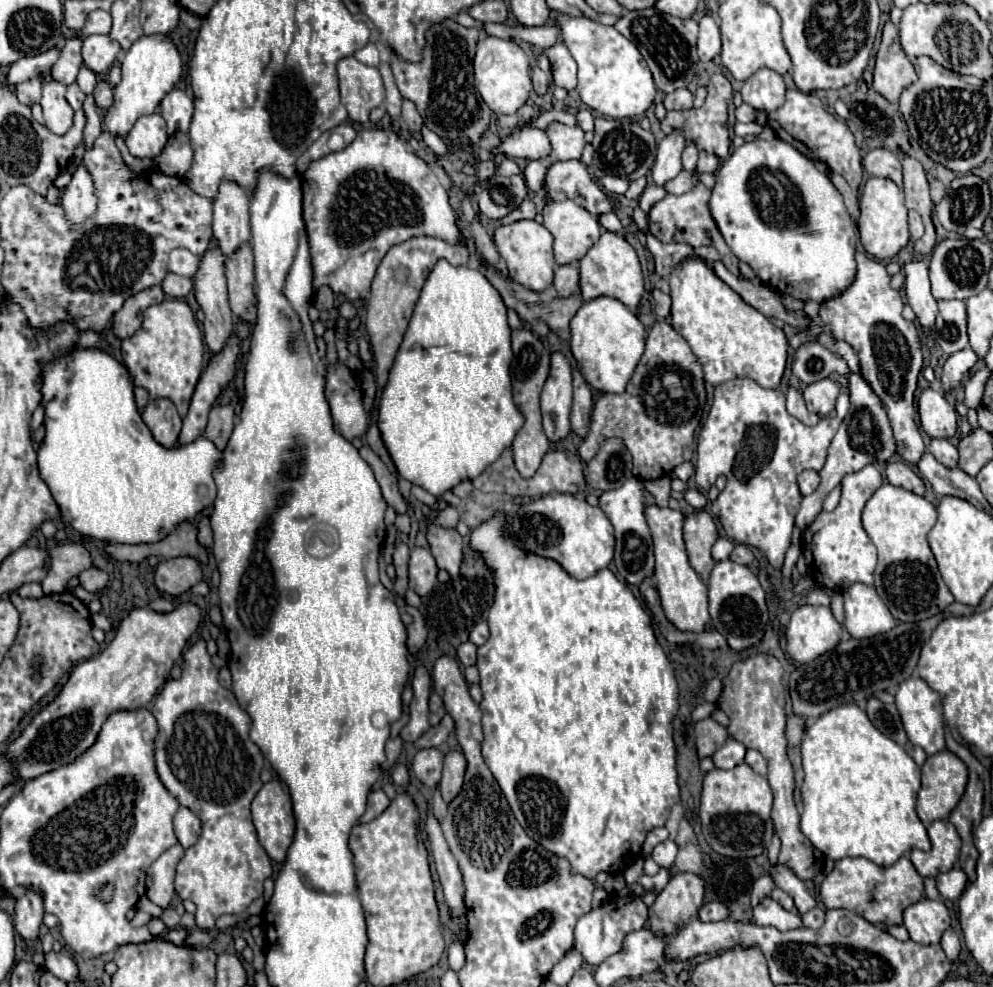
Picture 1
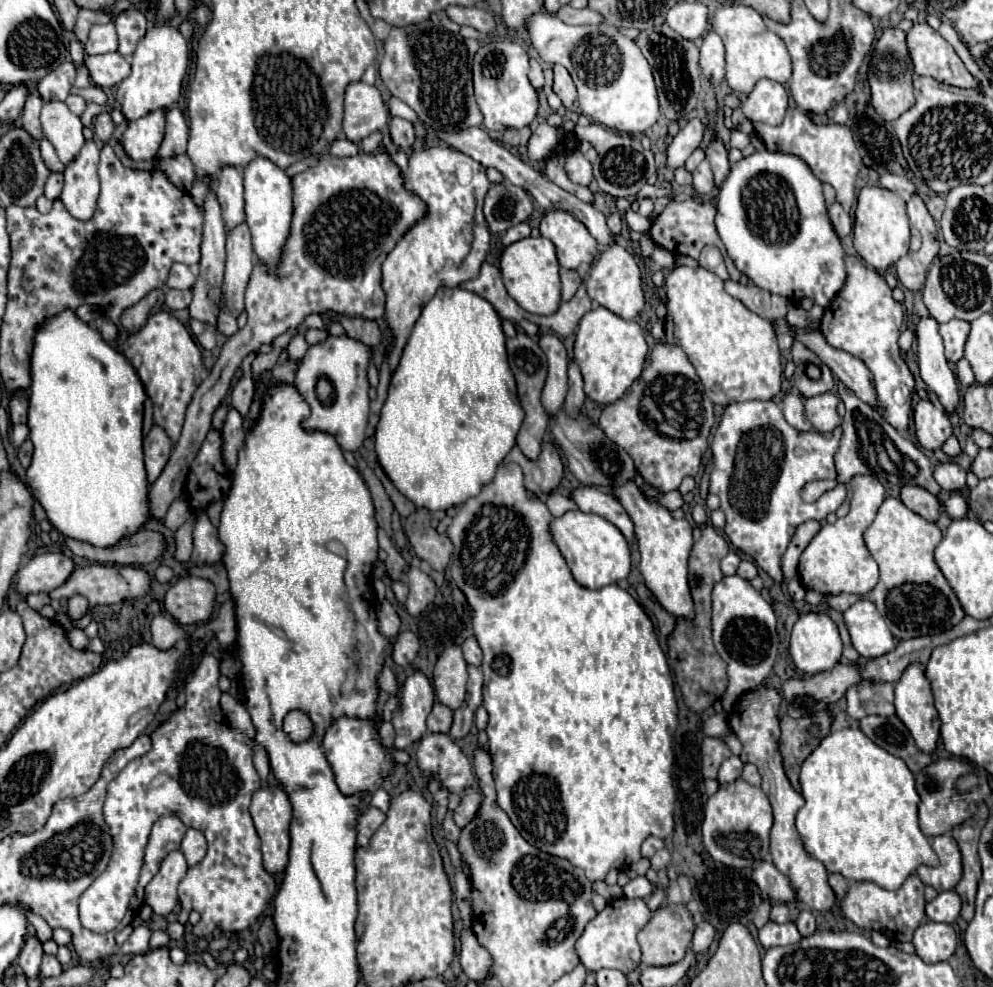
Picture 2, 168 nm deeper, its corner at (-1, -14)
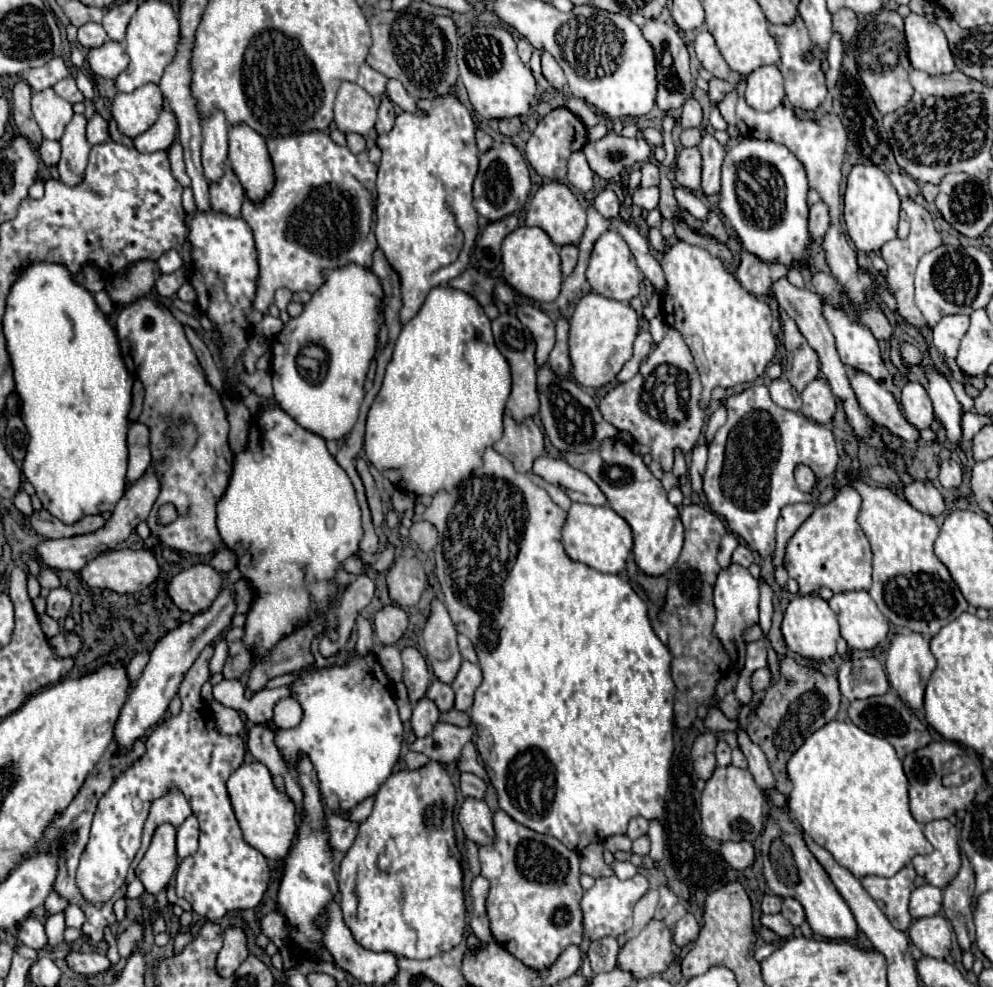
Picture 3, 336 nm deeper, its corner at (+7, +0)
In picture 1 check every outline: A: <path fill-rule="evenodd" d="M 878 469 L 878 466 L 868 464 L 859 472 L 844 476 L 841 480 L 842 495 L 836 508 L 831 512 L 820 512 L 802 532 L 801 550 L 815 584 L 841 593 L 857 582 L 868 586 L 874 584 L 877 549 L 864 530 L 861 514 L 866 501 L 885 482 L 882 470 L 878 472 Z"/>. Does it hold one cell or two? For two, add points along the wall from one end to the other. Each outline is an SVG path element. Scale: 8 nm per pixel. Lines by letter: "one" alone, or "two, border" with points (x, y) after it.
A: one

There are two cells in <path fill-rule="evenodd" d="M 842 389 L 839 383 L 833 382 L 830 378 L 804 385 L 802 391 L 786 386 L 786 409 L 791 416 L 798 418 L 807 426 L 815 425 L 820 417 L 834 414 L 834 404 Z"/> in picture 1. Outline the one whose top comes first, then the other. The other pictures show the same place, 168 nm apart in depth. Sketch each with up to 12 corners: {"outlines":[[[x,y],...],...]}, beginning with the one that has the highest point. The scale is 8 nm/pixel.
{"outlines":[[[830,378],[804,385],[807,410],[834,414],[842,386]],[[786,386],[786,409],[812,426],[820,417],[807,410],[803,391]]]}

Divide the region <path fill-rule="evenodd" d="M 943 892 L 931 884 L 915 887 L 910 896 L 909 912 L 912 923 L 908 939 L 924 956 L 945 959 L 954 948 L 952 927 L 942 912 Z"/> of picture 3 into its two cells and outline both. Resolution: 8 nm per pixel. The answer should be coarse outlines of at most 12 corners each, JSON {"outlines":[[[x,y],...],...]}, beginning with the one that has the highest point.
{"outlines":[[[931,884],[910,896],[912,921],[942,912],[943,892]],[[943,912],[912,921],[907,935],[924,956],[952,953]]]}

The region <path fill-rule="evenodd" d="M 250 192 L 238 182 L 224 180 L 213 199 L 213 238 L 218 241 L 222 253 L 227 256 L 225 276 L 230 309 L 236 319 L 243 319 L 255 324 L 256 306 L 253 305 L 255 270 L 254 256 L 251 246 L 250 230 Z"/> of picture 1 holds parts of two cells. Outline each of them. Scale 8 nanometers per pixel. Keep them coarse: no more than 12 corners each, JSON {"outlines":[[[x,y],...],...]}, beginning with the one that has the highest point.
{"outlines":[[[224,180],[213,238],[225,256],[251,241],[250,192]],[[251,241],[227,256],[225,276],[236,319],[255,324]]]}

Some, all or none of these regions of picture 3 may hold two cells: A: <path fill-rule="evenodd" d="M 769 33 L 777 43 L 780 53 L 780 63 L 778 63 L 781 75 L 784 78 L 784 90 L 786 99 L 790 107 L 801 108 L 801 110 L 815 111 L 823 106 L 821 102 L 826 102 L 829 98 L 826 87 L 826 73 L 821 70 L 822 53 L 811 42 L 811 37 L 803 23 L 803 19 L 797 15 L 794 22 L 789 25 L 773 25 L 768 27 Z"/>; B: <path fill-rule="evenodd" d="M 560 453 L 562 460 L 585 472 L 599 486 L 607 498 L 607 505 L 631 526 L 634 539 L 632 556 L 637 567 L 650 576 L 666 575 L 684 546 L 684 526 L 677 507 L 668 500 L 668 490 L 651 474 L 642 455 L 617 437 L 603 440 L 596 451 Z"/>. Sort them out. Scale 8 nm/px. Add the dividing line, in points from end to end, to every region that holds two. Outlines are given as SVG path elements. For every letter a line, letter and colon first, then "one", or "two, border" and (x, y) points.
A: one
B: one

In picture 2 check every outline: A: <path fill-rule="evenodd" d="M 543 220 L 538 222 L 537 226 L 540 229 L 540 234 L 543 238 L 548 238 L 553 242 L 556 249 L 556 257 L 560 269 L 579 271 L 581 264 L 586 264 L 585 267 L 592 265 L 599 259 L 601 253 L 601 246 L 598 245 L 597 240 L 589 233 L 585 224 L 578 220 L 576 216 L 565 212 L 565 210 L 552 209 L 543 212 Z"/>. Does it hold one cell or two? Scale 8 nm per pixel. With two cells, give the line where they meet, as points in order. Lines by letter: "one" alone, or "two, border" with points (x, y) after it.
A: one

